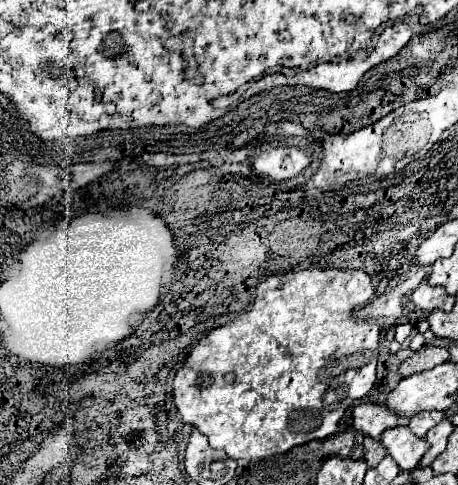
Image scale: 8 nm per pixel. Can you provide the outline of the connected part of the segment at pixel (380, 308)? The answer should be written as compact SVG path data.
M421 268L412 277L392 288L388 293L376 297L366 307L356 311L358 319L378 319L378 317L400 317L402 315L402 297L415 290L429 272Z

